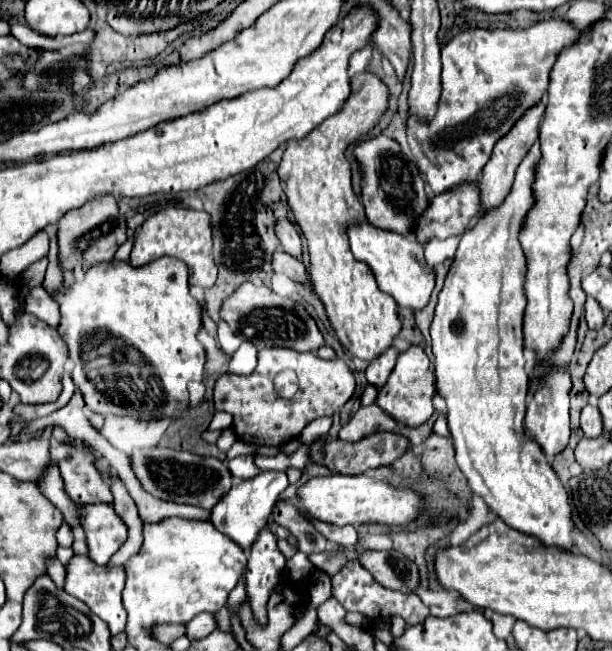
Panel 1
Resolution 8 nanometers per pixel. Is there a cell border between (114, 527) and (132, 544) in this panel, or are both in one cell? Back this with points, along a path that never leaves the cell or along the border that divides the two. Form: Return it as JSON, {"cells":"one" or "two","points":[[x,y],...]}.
{"cells":"two","points":[[109,564],[112,556],[119,552],[119,549],[123,547],[124,542],[128,539],[129,530],[128,525],[115,511],[113,503]]}

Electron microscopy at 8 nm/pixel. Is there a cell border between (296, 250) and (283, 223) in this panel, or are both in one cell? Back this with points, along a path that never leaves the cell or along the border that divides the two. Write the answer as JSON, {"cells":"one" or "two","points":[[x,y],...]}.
{"cells":"one","points":[[291,245]]}

